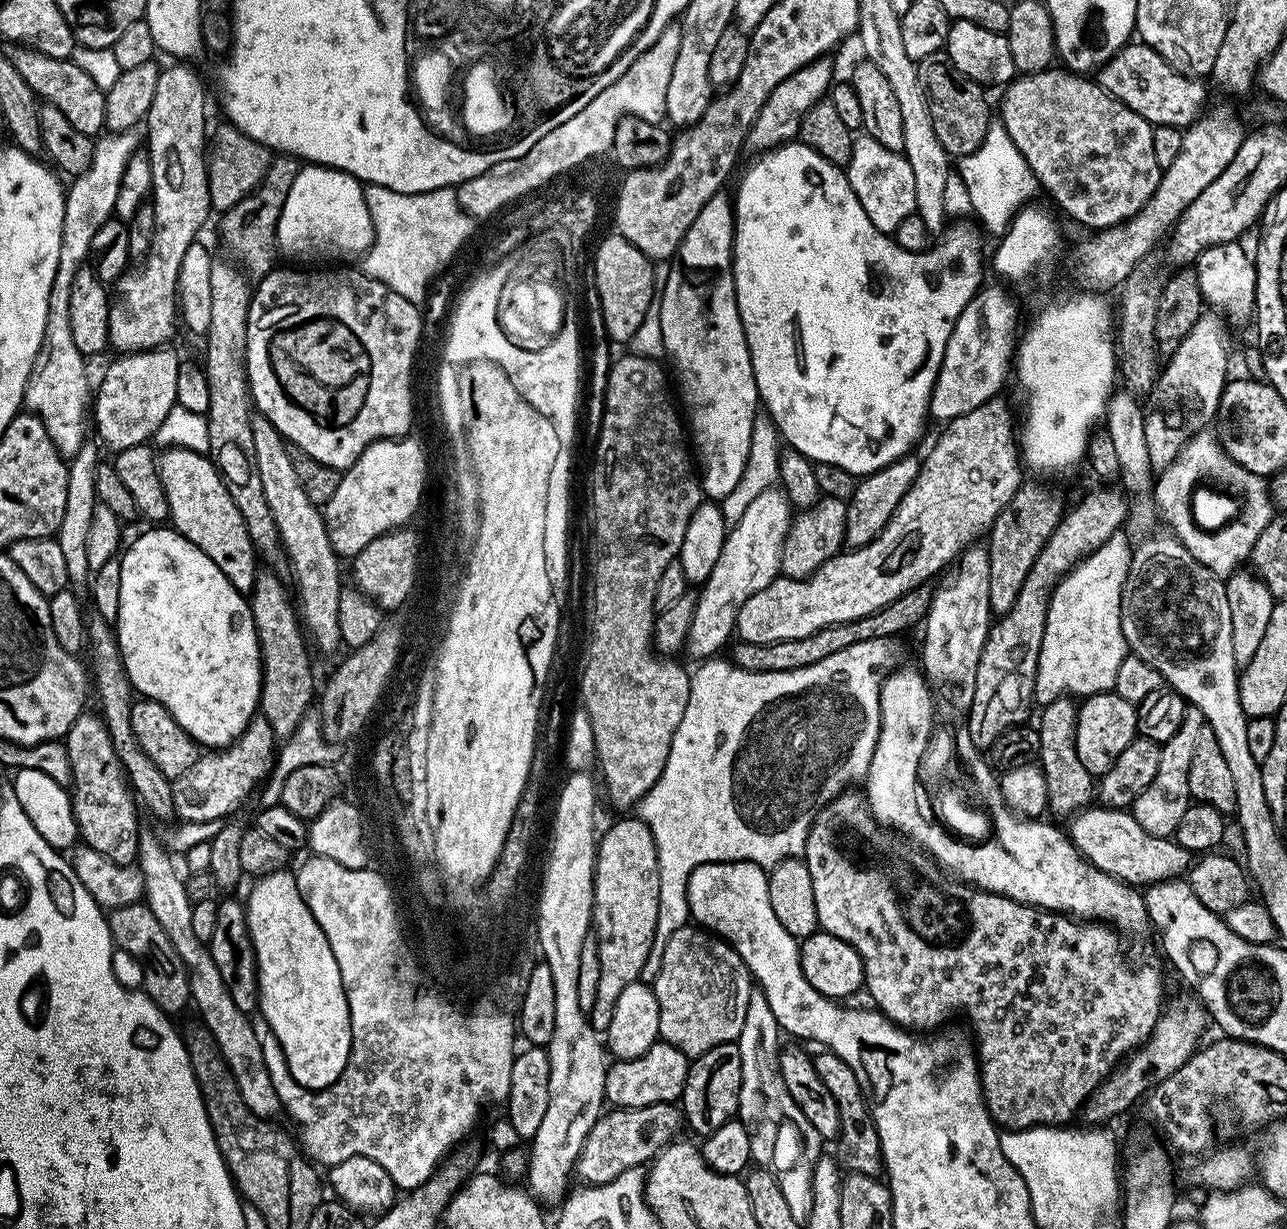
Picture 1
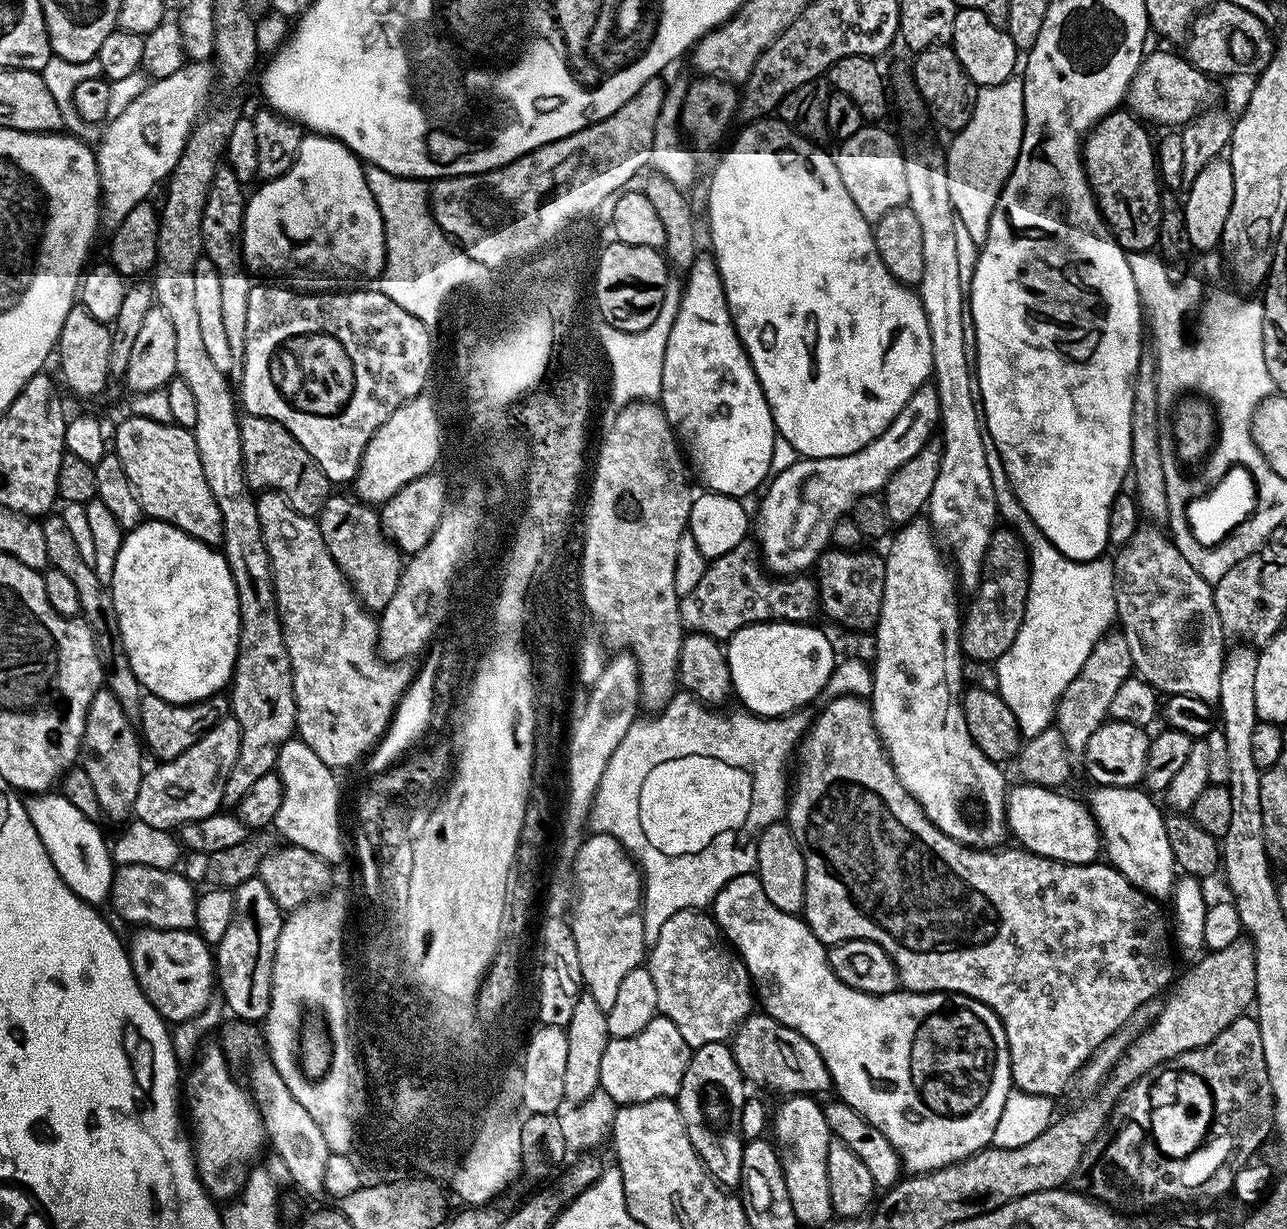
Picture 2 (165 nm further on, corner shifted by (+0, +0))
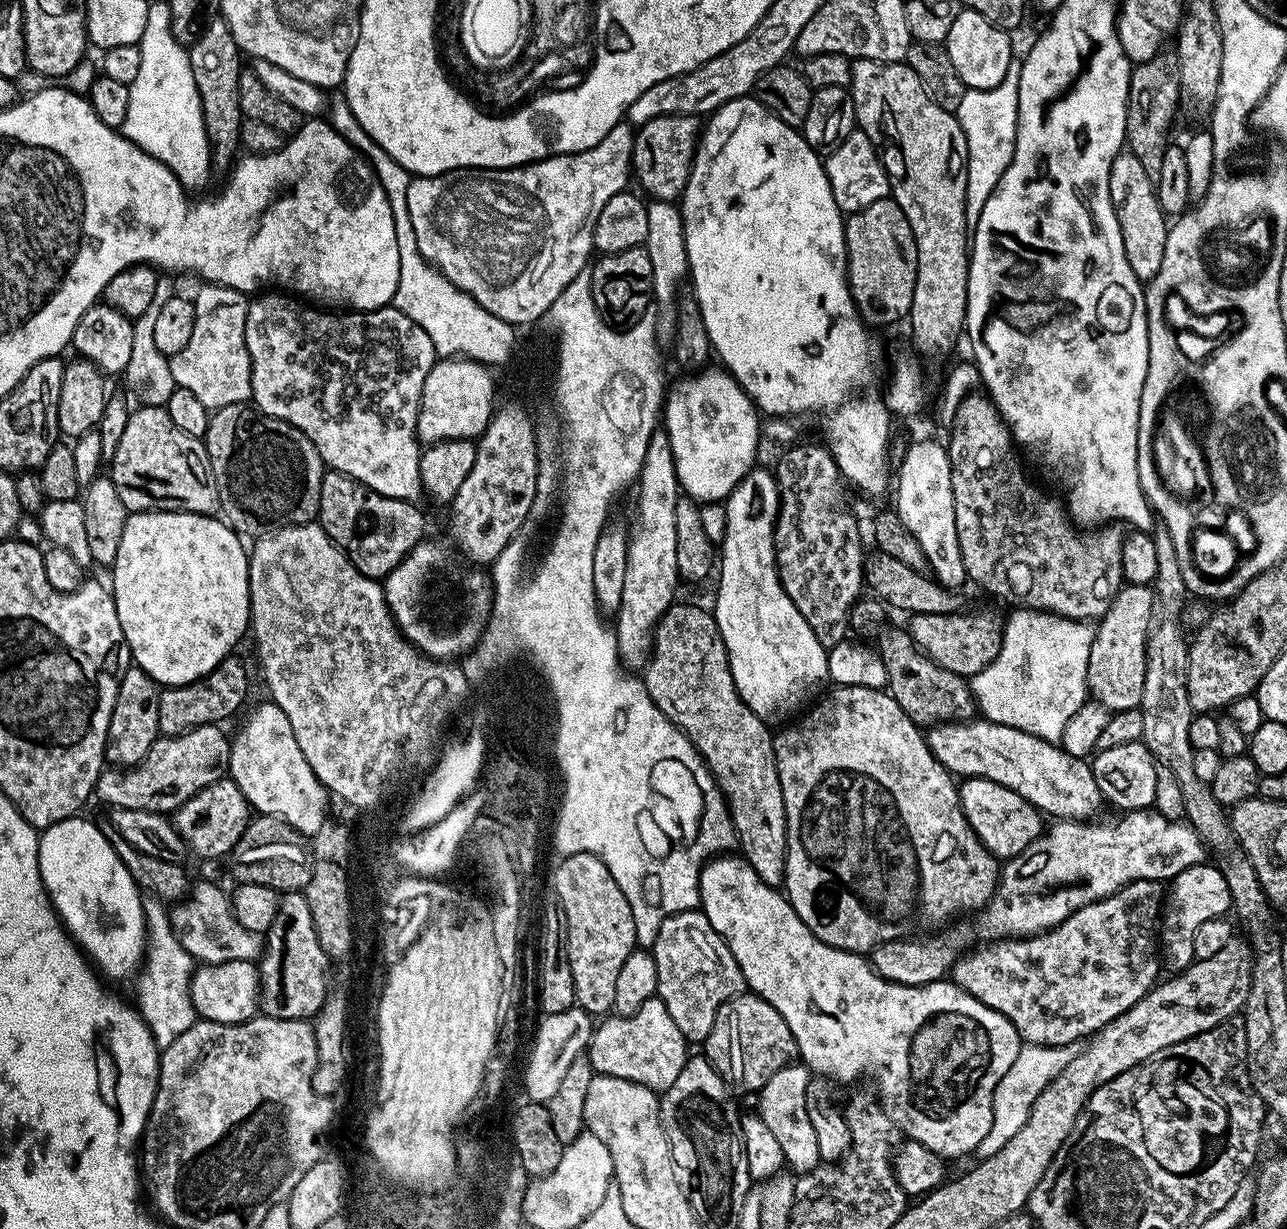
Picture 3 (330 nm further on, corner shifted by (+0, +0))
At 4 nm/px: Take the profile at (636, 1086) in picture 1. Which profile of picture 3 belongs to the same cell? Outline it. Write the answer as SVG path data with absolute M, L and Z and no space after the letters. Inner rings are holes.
M653 998L642 1002L641 1008L634 1014L612 1014L601 1019L593 1027L586 1055L592 1064L593 1073L626 1078L632 1084L641 1084L657 1094L664 1094L670 1086L674 1086L674 1078L682 1074L682 1066L690 1055L687 1047L689 1045L682 1030L678 1030L674 1018L670 1018L670 1010L666 1010L659 998Z

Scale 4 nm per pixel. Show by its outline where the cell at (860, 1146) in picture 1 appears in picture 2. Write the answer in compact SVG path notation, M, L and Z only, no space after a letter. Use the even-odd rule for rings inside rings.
M749 1014L735 1030L730 1040L734 1062L744 1075L745 1081L765 1084L780 1094L820 1094L831 1085L832 1079L822 1062L822 1054L798 1030L785 1024L779 1024L773 1016L767 1014Z

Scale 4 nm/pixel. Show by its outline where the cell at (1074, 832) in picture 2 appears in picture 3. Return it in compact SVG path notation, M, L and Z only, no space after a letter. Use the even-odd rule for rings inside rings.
M965 779L959 785L960 809L968 819L968 827L986 846L986 850L997 858L1017 856L1030 842L1034 842L1042 831L1042 813L1022 794L1014 794L1006 786L989 780Z

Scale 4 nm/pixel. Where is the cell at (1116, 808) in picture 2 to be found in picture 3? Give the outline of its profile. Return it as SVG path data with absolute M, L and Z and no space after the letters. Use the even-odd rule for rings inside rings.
M976 718L969 722L938 722L927 731L926 739L928 748L934 756L954 776L998 782L1014 790L1014 794L1022 794L1022 798L1026 798L1026 802L1040 809L1045 817L1052 816L1051 818L1056 820L1087 821L1097 815L1095 812L1099 810L1100 804L1102 805L1100 791L1094 782L1092 766L1087 759L1072 757L1064 752L1059 743L1043 740L1034 734L1026 734L1014 726L996 724L993 720L983 718Z

